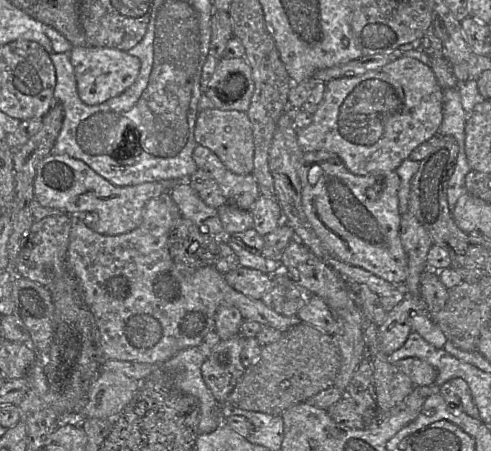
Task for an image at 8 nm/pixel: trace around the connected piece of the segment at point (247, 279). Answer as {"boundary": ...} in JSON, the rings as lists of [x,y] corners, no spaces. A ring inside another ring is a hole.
{"boundary":[[[240,266],[224,276],[232,288],[252,299],[262,299],[271,288],[271,275],[259,270]]]}

